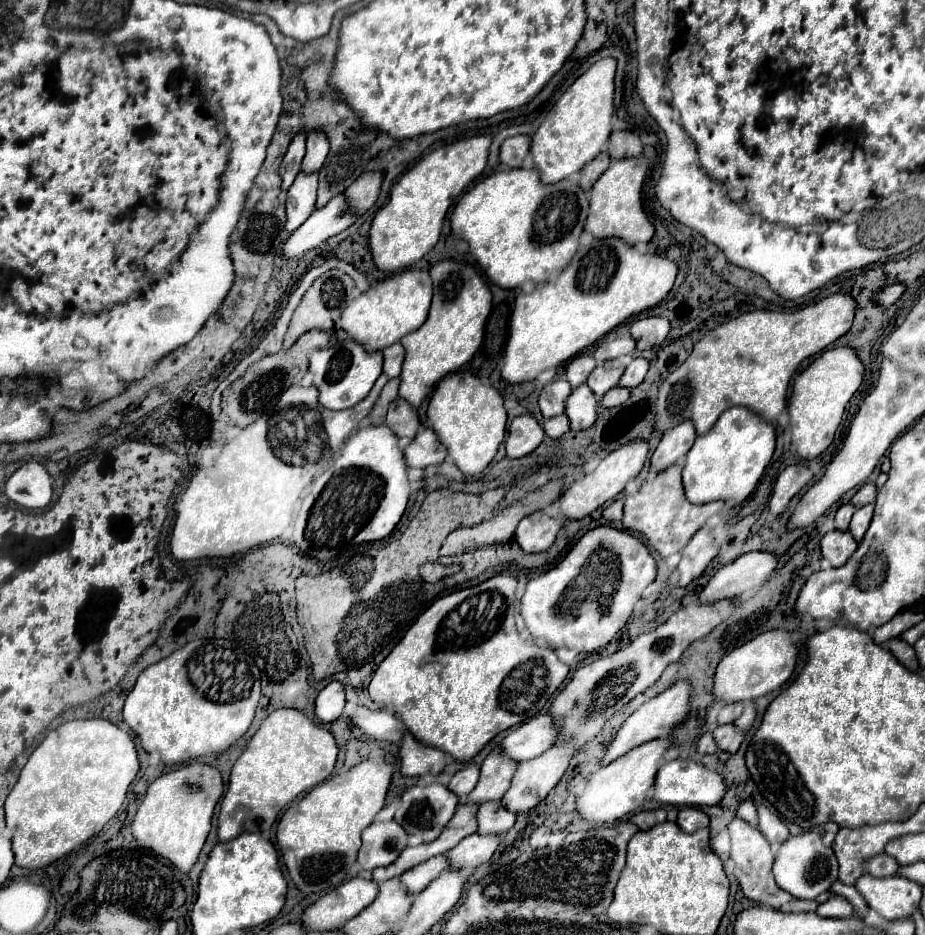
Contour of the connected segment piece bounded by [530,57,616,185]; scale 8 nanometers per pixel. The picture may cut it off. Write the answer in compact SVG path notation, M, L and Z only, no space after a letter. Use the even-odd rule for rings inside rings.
M606 57L594 63L564 91L534 133L530 153L534 159L534 169L540 173L544 185L558 183L572 173L578 173L590 159L604 151L614 113L614 73L616 59Z

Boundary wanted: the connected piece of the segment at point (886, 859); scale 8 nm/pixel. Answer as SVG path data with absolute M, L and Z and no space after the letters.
M886 853L874 855L868 861L864 861L864 871L872 877L890 877L896 873L896 869L898 869L898 863L894 861L894 857Z

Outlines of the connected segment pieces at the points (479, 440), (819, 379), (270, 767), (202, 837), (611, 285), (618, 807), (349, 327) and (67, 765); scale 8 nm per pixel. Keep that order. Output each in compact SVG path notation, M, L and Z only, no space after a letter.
M464 371L452 373L436 385L426 409L426 419L438 441L448 449L448 457L466 477L480 475L504 441L502 427L506 429L506 411L502 395L490 383L482 383L478 377Z
M836 347L820 353L810 363L810 367L794 379L786 411L790 417L788 429L792 433L792 443L800 459L814 459L828 449L846 409L846 403L862 383L862 375L864 367L858 361L856 353L850 347Z
M278 709L278 711L270 713L262 721L260 729L248 741L244 753L238 757L238 761L232 767L228 791L222 799L220 815L218 815L218 839L222 843L230 841L246 829L252 829L252 831L258 831L258 833L268 833L270 827L274 825L274 821L286 809L288 803L292 803L300 793L306 793L314 785L322 783L332 773L336 757L338 757L338 745L336 745L332 733L314 725L302 711Z
M194 763L160 775L154 783L150 783L146 797L138 807L138 813L132 823L134 839L142 847L168 859L182 873L190 873L210 833L214 807L222 791L224 791L224 783L220 771L210 765Z
M616 237L594 239L590 245L580 247L578 253L568 263L568 267L558 275L554 283L538 285L534 293L530 295L520 293L516 297L514 311L510 317L510 333L504 347L506 355L504 355L502 379L512 385L534 381L542 371L558 367L560 363L566 363L568 359L576 357L586 347L590 347L600 337L604 337L608 331L612 331L616 325L624 323L630 315L636 315L660 303L672 289L676 273L678 273L676 263L658 255L648 255L648 253L640 255L636 249L632 249L622 239Z
M660 737L648 743L638 745L636 749L628 751L626 755L618 757L606 767L600 767L596 773L588 777L584 793L576 799L576 809L584 819L596 823L614 823L630 813L634 813L646 799L648 791L654 787L656 773L664 759L664 753L670 749L670 737Z
M402 271L394 277L390 275L388 279L376 283L376 287L350 301L350 305L342 311L338 325L368 353L382 351L398 343L404 335L416 331L420 325L424 325L430 309L430 299L432 285L428 271Z
M106 719L70 721L50 731L4 801L16 865L42 869L100 833L122 807L138 769L132 737Z

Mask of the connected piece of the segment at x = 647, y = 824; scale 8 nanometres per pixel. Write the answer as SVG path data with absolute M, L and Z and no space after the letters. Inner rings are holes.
M656 809L656 811L642 811L642 813L634 813L628 821L630 821L630 823L634 823L634 825L638 825L638 829L646 831L646 829L650 829L650 827L654 827L654 825L658 825L658 823L666 821L666 811L664 811L664 809Z

